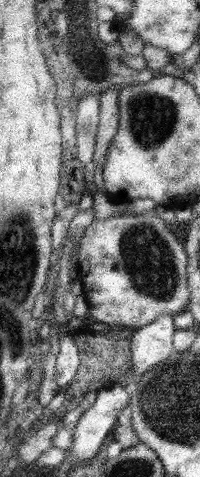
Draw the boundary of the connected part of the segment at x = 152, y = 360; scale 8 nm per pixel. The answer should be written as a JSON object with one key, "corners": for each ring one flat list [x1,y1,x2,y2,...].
{"corners":[[164,313,131,331,128,339,135,379,149,368,160,364,173,351,171,340,175,329,173,316]]}

